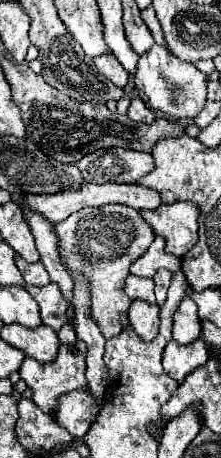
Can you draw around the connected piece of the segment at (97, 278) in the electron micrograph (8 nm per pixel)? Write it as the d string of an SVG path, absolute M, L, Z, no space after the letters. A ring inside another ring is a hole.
M105 204L99 208L81 208L61 224L55 224L59 260L69 272L83 274L91 284L91 318L97 322L105 340L117 336L127 326L131 298L125 294L129 266L151 246L155 234L141 220L139 212L123 204Z

